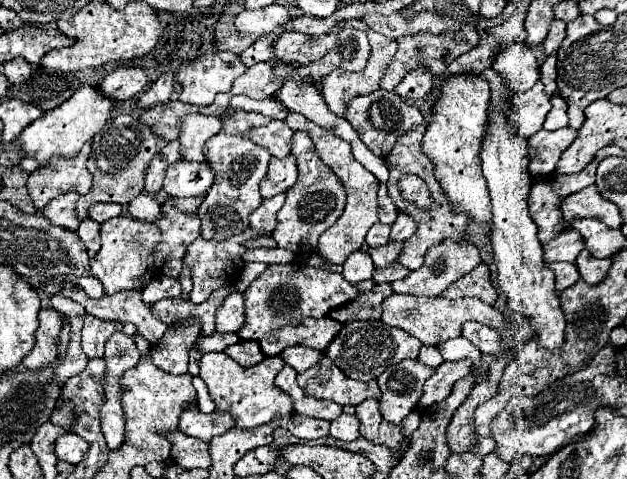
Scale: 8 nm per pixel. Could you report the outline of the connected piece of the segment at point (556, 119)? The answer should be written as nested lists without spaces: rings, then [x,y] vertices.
[[[555,92],[551,96],[551,110],[547,114],[547,120],[543,124],[545,130],[559,130],[559,128],[565,128],[569,126],[569,118],[567,118],[567,104],[565,100]]]

